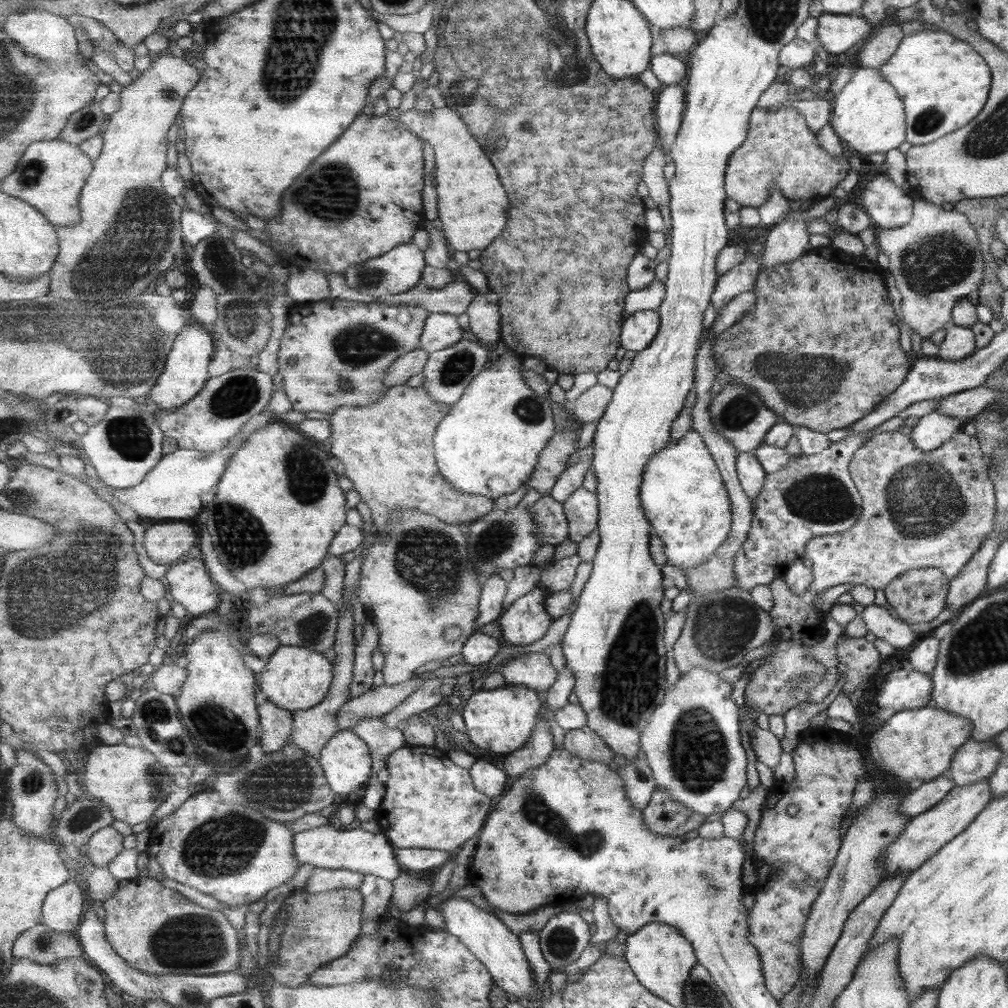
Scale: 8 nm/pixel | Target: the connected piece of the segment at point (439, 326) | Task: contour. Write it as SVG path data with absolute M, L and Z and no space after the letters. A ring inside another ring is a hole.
M431 313L421 340L421 348L429 353L444 350L458 344L465 336L465 328L462 328L458 316Z

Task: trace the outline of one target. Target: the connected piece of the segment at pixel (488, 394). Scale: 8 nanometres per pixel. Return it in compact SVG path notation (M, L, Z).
M513 352L494 357L488 369L474 378L453 412L440 423L437 432L437 460L442 474L454 488L466 494L482 494L498 500L518 492L537 471L542 453L559 430L557 414L551 401L540 396L522 373L523 358Z

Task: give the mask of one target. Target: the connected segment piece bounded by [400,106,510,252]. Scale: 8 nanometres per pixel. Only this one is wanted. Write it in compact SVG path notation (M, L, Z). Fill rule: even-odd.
M436 108L430 113L414 109L401 113L401 121L434 148L438 168L440 212L445 234L458 251L485 251L506 230L510 218L510 196L500 180L496 166L482 144L474 137L469 125L454 108ZM498 216L498 218L490 218Z

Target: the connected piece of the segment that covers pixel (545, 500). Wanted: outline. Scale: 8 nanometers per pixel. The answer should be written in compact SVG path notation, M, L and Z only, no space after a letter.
M551 494L544 495L532 507L534 519L540 523L540 539L544 545L557 546L571 538L570 520L566 506L558 502Z

